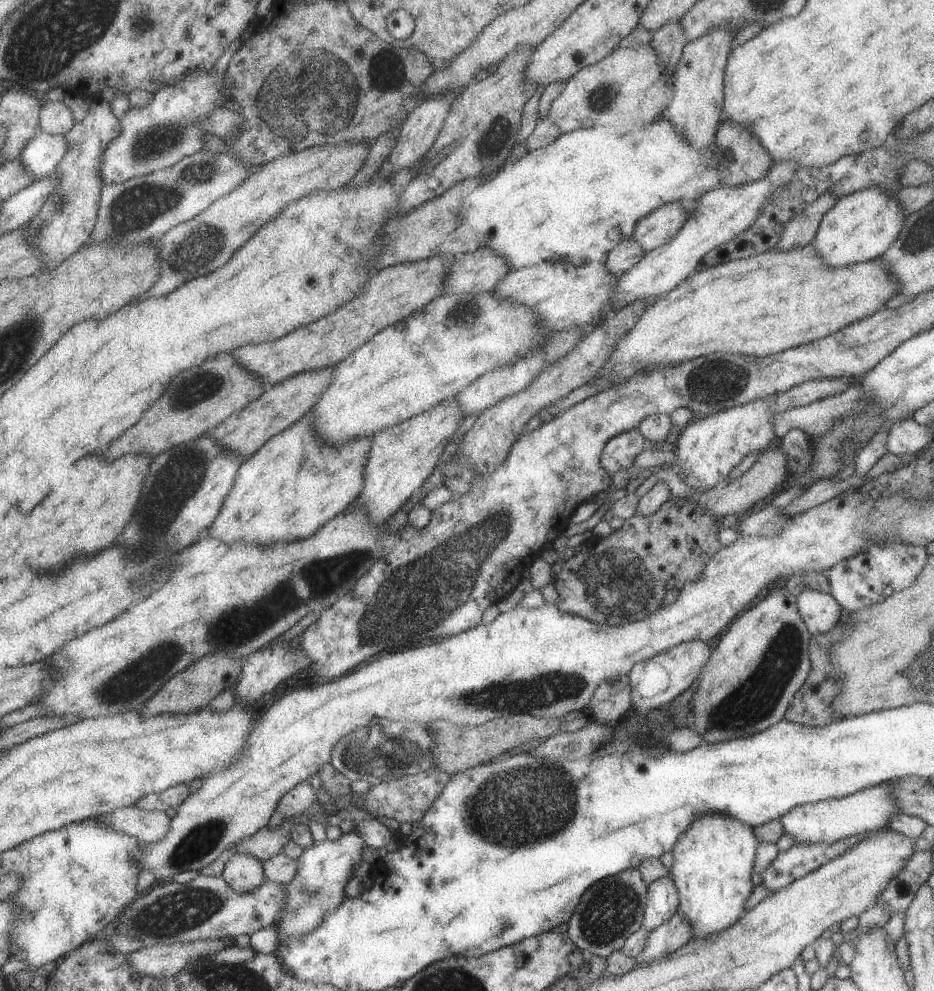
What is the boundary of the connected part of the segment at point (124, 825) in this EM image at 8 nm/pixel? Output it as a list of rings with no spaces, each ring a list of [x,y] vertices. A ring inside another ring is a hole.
[[[134,804],[105,813],[97,819],[141,843],[160,841],[170,829],[170,819],[163,811],[144,811]]]

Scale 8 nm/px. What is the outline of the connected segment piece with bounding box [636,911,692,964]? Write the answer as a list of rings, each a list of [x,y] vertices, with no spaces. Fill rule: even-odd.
[[[677,911],[667,922],[660,924],[647,935],[644,949],[636,956],[637,964],[658,962],[665,958],[692,938],[691,930],[688,920]]]

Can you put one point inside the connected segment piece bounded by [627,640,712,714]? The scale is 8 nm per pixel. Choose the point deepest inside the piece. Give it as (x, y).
(654, 682)

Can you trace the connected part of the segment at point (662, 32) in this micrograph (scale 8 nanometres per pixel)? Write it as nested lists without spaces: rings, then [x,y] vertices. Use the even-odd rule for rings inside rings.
[[[680,20],[669,21],[660,26],[654,33],[649,44],[655,49],[662,65],[666,68],[664,75],[673,72],[682,48],[689,42],[684,35]]]

